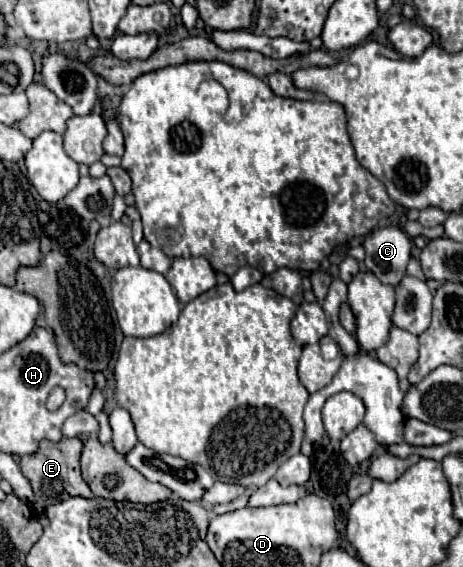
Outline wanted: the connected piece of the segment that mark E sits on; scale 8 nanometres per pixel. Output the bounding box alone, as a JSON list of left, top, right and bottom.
[20,438,92,506]

